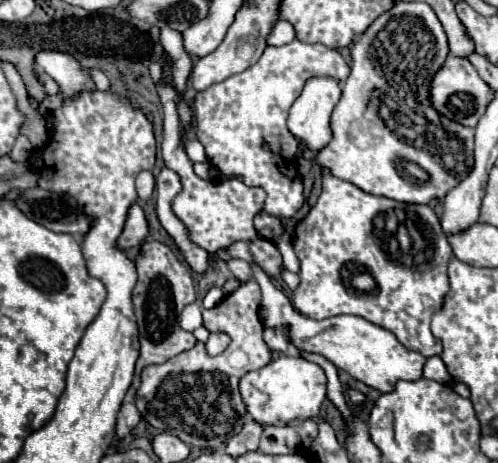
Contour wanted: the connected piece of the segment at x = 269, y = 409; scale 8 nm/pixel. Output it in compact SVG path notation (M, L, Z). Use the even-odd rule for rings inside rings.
M280 356L280 358L272 360L270 364L266 364L264 368L244 374L240 378L240 396L242 396L242 402L246 406L248 416L254 422L258 422L262 426L266 426L266 424L270 424L270 426L292 426L292 420L308 420L308 418L318 416L320 404L326 398L326 376L318 364L308 362L302 356Z

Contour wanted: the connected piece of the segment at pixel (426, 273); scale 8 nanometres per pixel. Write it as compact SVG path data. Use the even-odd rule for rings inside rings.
M322 168L322 192L318 202L308 216L296 224L292 238L294 252L300 260L300 284L292 292L292 306L314 320L340 314L362 316L368 322L394 332L408 350L416 350L426 358L440 354L440 340L430 332L430 318L448 292L446 266L452 248L444 232L440 232L440 220L430 206L410 208L390 198L366 194ZM396 208L412 211L412 228L418 230L418 238L430 242L424 250L424 258L416 262L424 266L400 264L398 260L404 254L400 250L396 254L382 250L372 234L374 218Z

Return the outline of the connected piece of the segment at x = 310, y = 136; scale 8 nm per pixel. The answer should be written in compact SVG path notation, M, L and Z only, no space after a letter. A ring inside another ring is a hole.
M312 78L306 82L300 98L292 104L290 108L290 116L288 116L288 130L298 136L314 154L318 154L322 148L328 146L328 142L332 140L332 126L330 126L330 114L334 110L334 106L338 104L342 94L340 82L332 80L332 78Z

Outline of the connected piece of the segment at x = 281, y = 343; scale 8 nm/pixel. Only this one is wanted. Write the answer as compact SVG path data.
M266 328L264 330L264 340L270 346L270 350L276 352L286 352L288 350L288 340L280 328Z

